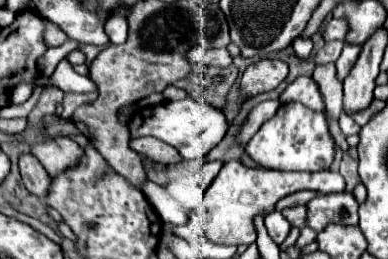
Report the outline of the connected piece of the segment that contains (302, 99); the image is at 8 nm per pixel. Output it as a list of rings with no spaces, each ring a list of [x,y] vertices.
[[[298,77],[294,83],[290,83],[282,95],[280,95],[280,103],[290,103],[290,101],[298,101],[310,109],[322,111],[324,103],[320,97],[320,91],[314,83],[312,77]]]

